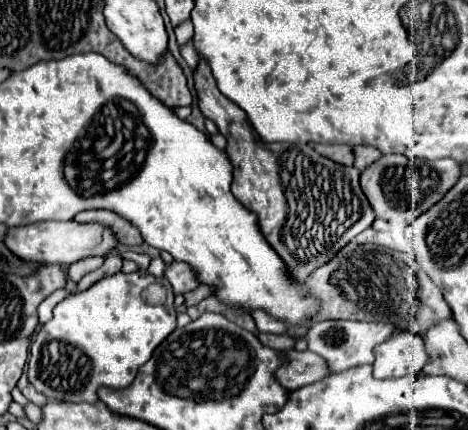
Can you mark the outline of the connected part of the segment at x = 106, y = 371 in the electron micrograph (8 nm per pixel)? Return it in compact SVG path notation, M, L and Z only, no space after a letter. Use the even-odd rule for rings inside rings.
M139 271L103 277L87 291L73 293L65 301L61 301L53 309L53 319L41 325L35 335L35 341L31 343L27 363L29 383L51 401L95 403L97 389L101 385L123 389L135 379L139 367L151 359L155 347L175 329L175 315L177 311L173 305L173 291L165 277L153 277L149 273Z

